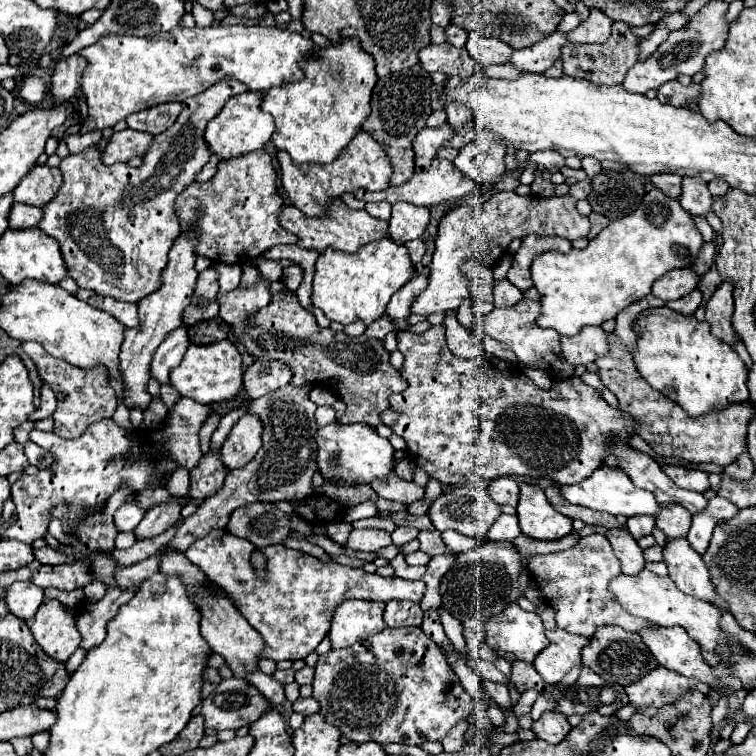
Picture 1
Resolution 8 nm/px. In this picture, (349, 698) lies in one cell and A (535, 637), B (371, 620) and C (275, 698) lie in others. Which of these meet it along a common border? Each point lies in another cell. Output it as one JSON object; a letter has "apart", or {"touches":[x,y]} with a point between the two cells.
{"A":"apart","B":{"touches":[360,640]},"C":"apart"}

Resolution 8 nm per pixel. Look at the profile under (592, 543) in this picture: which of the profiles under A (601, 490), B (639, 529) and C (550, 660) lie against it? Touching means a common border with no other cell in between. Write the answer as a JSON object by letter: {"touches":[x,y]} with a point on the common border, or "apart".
{"A":"apart","B":"apart","C":{"touches":[573,633]}}

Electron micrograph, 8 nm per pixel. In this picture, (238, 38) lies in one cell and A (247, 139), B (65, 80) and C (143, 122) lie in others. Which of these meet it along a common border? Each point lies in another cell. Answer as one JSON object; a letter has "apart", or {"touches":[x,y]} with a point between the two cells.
{"A":{"touches":[255,91]},"B":{"touches":[82,72]},"C":{"touches":[150,107]}}

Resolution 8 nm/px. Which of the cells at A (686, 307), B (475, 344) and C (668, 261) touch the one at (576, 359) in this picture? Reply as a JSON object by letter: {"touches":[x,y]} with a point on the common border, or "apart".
{"A":"apart","B":"apart","C":{"touches":[580,330]}}

